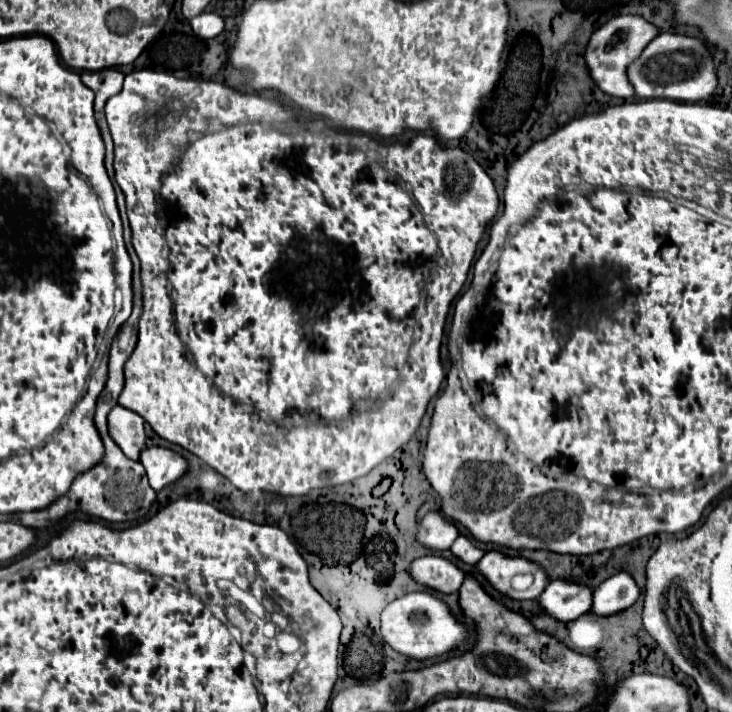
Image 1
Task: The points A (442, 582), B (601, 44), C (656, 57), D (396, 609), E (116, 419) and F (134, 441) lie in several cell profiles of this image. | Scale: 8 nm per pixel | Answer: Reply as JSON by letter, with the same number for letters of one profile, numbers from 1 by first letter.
{"A":1,"B":2,"C":3,"D":4,"E":5,"F":5}

